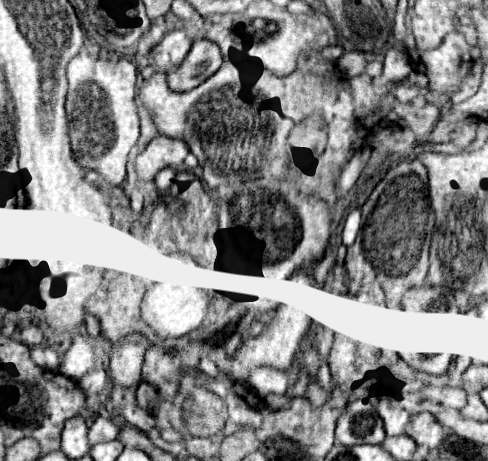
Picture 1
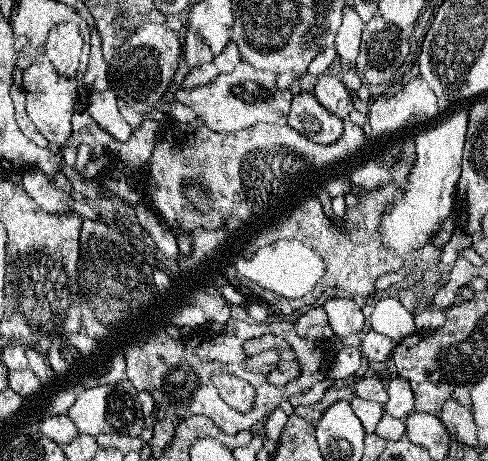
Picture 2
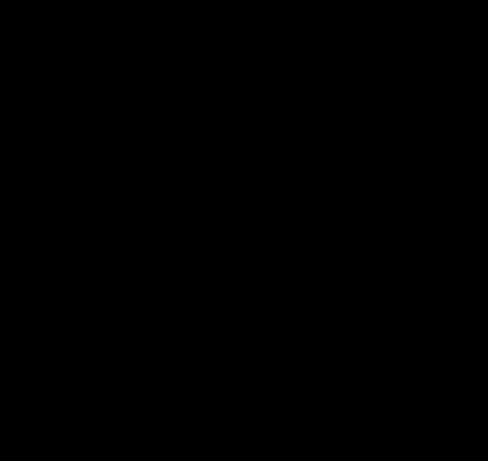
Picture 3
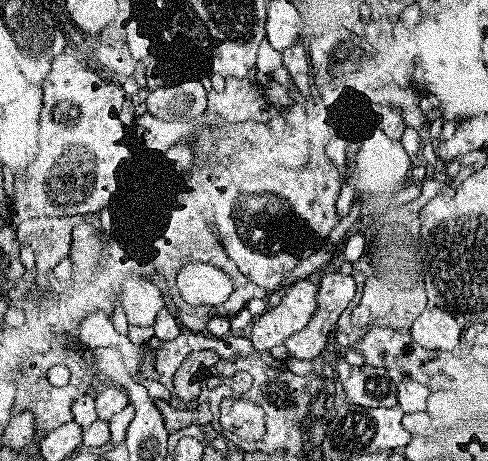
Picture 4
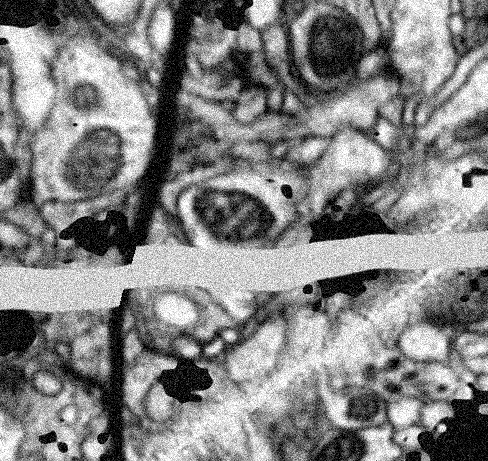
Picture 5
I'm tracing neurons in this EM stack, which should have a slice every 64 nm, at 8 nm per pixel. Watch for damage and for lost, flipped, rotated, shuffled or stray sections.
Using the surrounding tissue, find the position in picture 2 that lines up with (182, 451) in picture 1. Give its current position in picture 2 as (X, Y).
(288, 404)

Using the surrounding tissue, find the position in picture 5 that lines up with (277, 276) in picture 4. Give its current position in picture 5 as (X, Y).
(250, 309)

